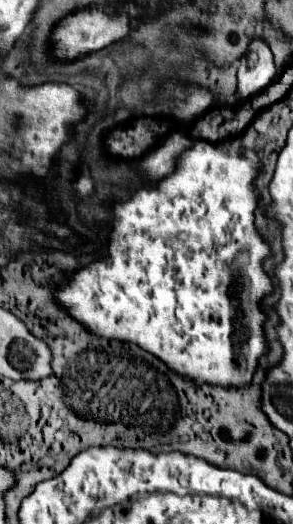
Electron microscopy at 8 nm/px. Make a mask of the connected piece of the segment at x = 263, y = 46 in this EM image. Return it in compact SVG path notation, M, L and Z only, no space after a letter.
M253 39L245 55L239 59L237 97L249 99L253 93L261 93L275 75L277 69L273 69L273 53L269 45L263 39Z

